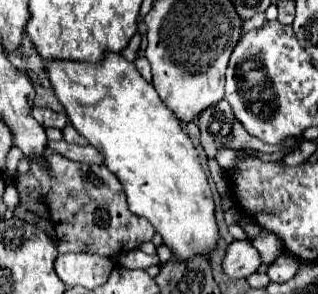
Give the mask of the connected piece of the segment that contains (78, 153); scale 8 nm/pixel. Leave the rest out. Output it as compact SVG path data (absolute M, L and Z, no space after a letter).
M64 140L62 142L48 142L48 146L58 150L58 154L62 154L74 162L104 166L104 158L98 154L98 150L94 146L76 146L76 144L68 144Z

